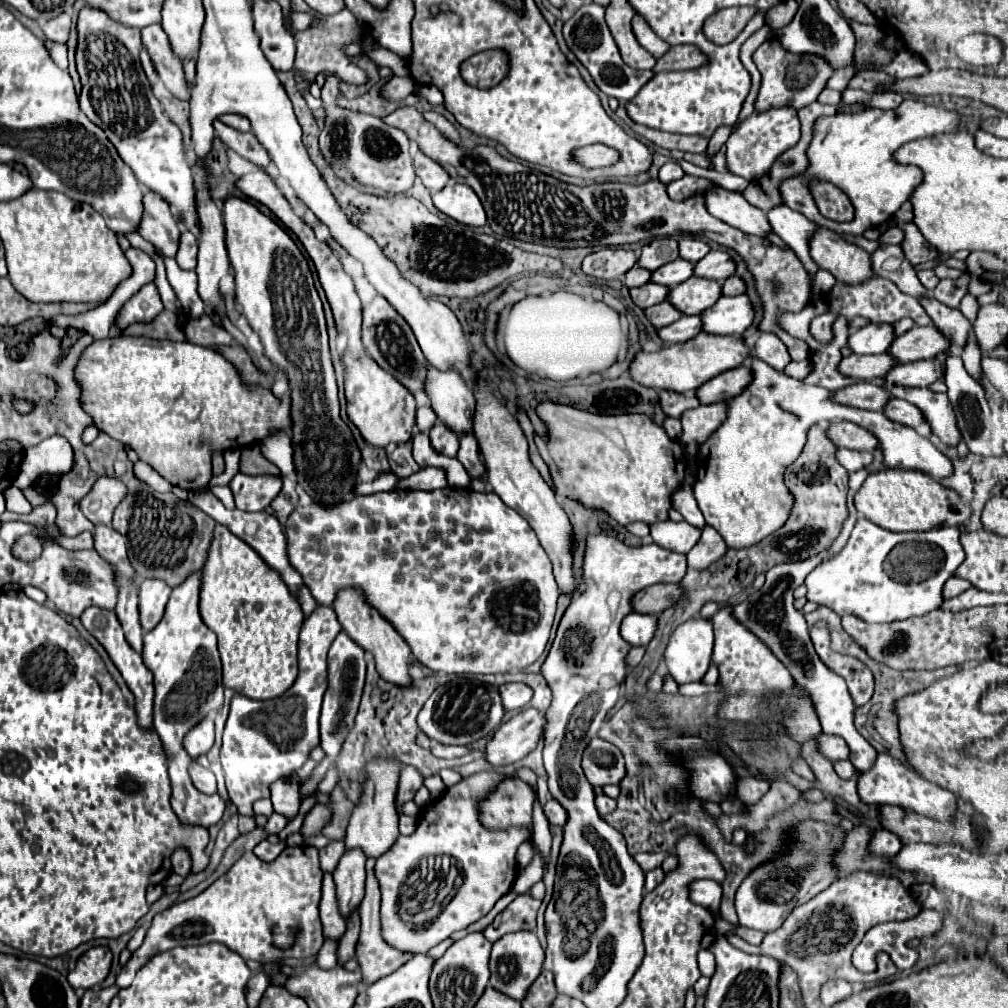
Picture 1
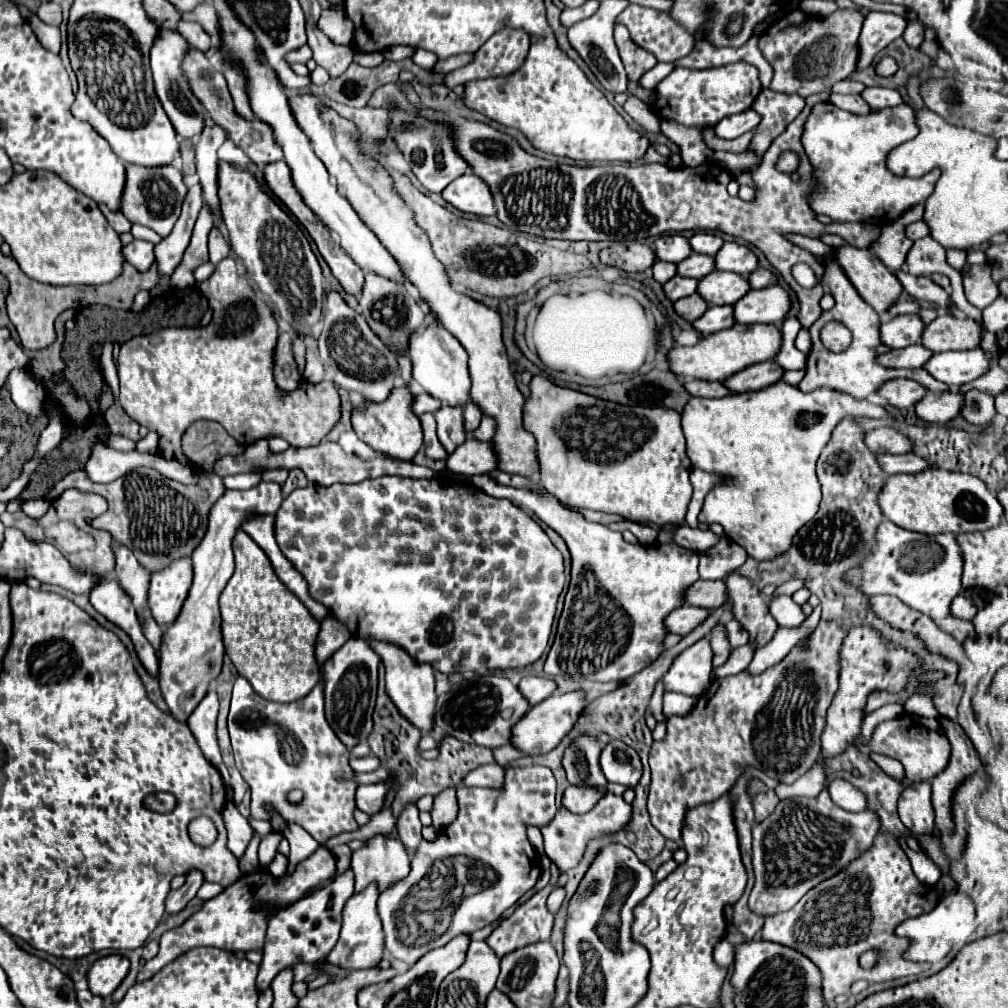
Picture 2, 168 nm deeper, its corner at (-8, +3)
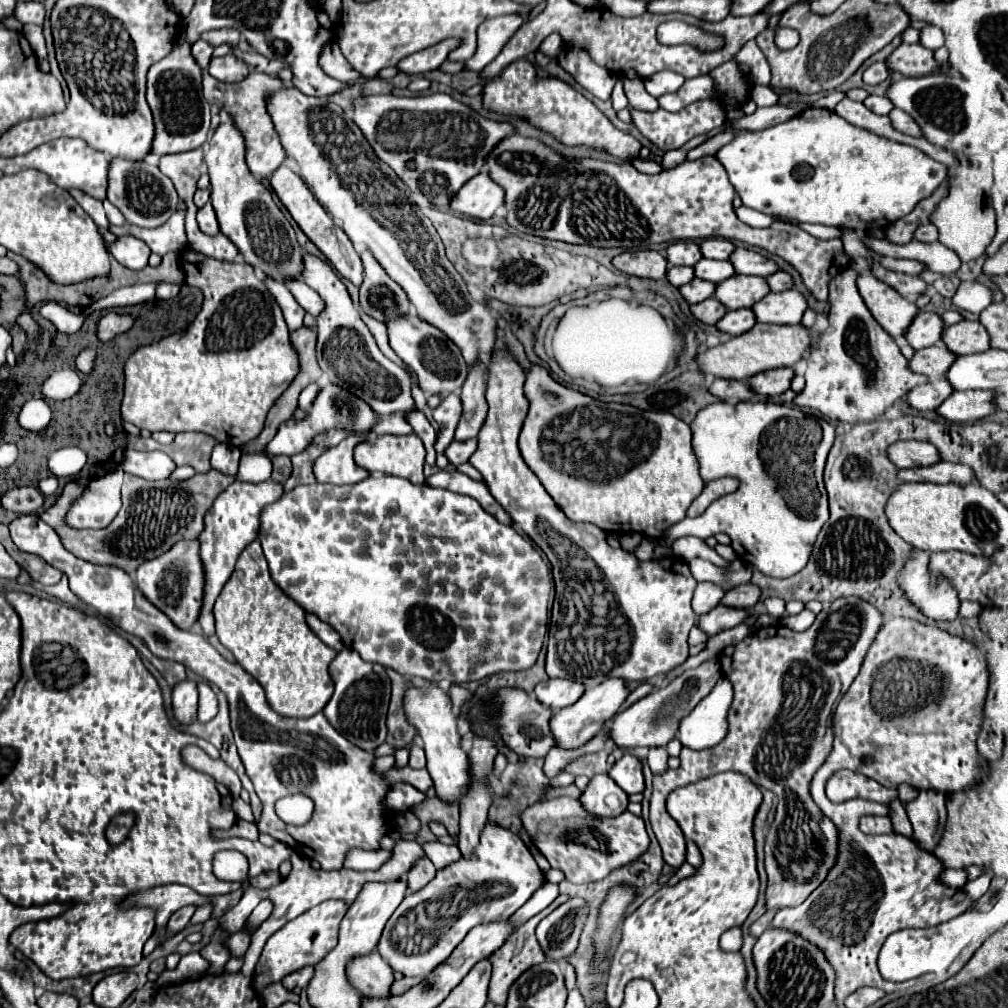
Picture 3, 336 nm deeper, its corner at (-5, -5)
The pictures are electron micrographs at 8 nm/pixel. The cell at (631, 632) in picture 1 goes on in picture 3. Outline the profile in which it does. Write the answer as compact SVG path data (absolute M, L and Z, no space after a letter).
M717 605L711 613L705 613L705 617L697 617L695 625L711 637L711 635L717 635L725 629L731 629L731 627L743 623L745 619L747 619L745 609L731 609L725 605Z

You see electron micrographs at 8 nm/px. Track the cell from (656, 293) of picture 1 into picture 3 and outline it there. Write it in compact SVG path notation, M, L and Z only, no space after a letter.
M693 279L693 281L689 281L687 285L683 285L683 287L679 289L679 293L683 295L683 299L685 299L689 305L699 303L699 301L711 297L713 291L715 291L715 283L709 283L709 281L703 281L703 279Z

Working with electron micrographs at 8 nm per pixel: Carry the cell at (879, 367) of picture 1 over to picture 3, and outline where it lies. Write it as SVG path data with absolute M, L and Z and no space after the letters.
M933 345L927 349L915 351L913 359L909 361L909 369L913 373L927 375L929 379L939 379L945 375L945 371L951 367L953 361L955 361L955 355L951 351L947 351L945 347Z

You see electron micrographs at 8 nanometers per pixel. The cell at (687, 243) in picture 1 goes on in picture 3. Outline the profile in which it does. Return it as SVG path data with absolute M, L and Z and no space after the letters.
M705 239L705 241L701 241L699 249L701 249L703 257L707 257L707 259L729 259L735 245L725 239Z

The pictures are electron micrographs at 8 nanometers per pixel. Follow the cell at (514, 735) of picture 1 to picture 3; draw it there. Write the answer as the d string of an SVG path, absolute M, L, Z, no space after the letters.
M607 679L601 685L587 689L587 693L583 693L583 697L579 697L579 701L575 701L575 705L569 705L567 709L555 711L549 721L551 735L555 737L555 747L577 749L577 747L583 747L591 737L595 737L603 729L603 725L619 711L621 703L629 695L625 685L627 685L625 681Z

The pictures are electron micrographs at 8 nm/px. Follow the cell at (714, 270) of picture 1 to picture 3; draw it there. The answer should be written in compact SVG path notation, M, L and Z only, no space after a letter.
M737 247L731 257L729 257L735 273L739 275L759 275L759 277L769 277L771 273L777 271L777 265L769 259L765 259L763 255L751 251L751 249L743 249Z

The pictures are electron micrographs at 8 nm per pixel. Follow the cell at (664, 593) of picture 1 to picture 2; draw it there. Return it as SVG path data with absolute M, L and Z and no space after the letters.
M696 581L696 585L692 585L690 593L686 593L686 603L690 605L698 605L704 609L716 609L722 607L724 603L728 603L726 599L726 583L724 581Z

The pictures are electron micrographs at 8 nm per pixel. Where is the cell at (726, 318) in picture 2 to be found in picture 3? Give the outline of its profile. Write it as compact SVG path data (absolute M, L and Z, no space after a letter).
M737 309L737 311L727 311L723 315L723 319L717 321L717 329L721 333L729 333L729 335L741 335L745 331L749 331L755 325L755 315L751 309Z

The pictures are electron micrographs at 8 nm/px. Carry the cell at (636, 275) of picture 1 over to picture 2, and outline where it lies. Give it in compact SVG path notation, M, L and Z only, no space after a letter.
M656 261L656 265L652 267L652 273L654 273L654 279L664 285L666 281L670 281L670 279L676 275L676 263Z

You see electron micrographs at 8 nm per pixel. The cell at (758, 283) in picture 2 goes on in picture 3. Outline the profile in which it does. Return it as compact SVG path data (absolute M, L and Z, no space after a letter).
M777 271L777 273L769 275L767 277L767 283L769 283L769 289L771 291L783 291L783 289L789 289L793 285L791 277L787 273L783 273L783 271Z

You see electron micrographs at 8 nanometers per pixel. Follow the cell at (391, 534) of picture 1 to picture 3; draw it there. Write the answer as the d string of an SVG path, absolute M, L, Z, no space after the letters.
M369 475L365 481L355 485L299 485L263 509L259 543L267 557L271 577L291 599L295 599L305 611L315 613L321 621L329 623L341 635L341 641L347 641L347 647L355 649L363 661L393 667L405 677L421 677L427 681L449 679L451 683L479 681L493 673L525 671L533 667L543 647L549 627L549 595L553 587L551 565L541 557L527 535L521 535L513 527L499 523L473 497L437 489L427 483L413 485L407 479L391 475Z

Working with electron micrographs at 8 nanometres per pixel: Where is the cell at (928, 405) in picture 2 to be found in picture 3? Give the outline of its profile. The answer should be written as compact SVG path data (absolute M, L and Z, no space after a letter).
M953 391L939 407L937 415L951 423L967 423L977 421L993 413L993 391Z

